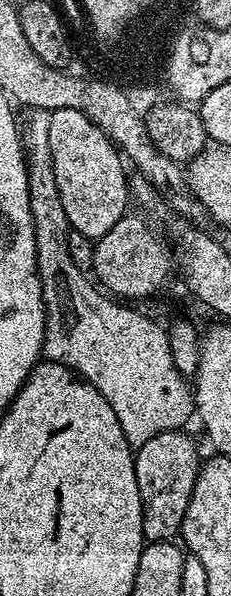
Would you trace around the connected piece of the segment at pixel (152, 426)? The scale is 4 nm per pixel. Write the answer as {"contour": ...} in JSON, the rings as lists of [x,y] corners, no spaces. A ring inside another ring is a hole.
{"contour":[[[28,109],[26,115],[28,118],[22,121],[22,144],[24,164],[28,167],[30,215],[34,219],[36,270],[40,276],[46,315],[43,356],[74,370],[100,392],[102,399],[114,407],[114,415],[118,415],[118,423],[122,423],[122,431],[133,447],[146,443],[146,439],[154,439],[154,435],[175,429],[183,430],[187,426],[184,424],[194,417],[194,393],[178,367],[174,367],[174,355],[170,355],[165,326],[138,314],[131,304],[121,303],[105,295],[93,284],[89,274],[74,263],[66,207],[62,207],[58,179],[54,179],[54,161],[50,155],[50,112],[47,109]]]}

